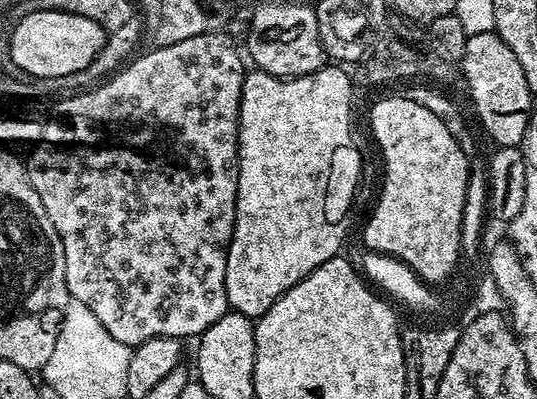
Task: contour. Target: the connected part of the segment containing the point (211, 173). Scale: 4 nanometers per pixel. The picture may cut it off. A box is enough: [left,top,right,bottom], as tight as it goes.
[26,33,245,349]

